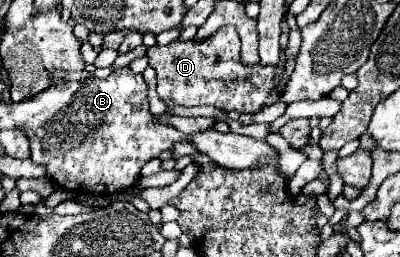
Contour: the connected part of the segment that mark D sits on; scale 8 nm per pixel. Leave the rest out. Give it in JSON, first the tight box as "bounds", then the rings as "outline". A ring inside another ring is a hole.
{"bounds":[146,29,284,113],"outline":[[[220,29],[210,37],[208,41],[194,43],[194,41],[174,41],[170,45],[154,45],[146,51],[150,67],[156,69],[156,91],[158,97],[164,103],[174,103],[174,105],[184,105],[184,107],[194,107],[194,105],[214,105],[222,111],[240,111],[240,113],[250,113],[250,111],[260,111],[264,105],[274,103],[278,97],[272,95],[276,85],[282,81],[284,73],[276,77],[276,67],[262,67],[262,65],[240,65],[240,39],[236,37],[236,29]]]}

